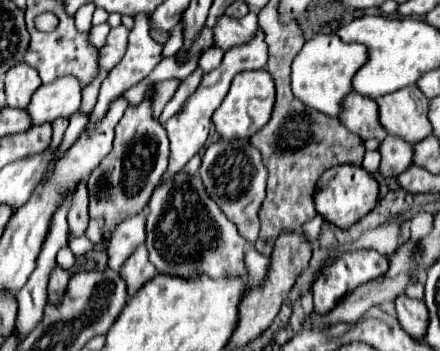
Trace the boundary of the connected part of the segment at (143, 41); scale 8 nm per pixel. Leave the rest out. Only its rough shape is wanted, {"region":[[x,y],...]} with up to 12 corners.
{"region":[[135,20],[123,60],[101,84],[87,128],[161,62],[163,46]]}

